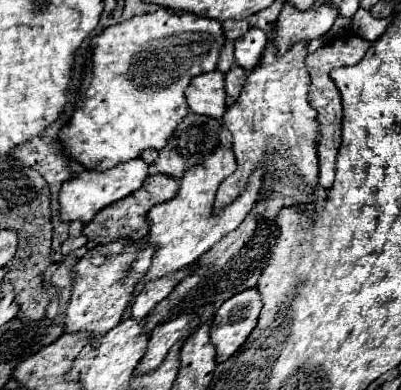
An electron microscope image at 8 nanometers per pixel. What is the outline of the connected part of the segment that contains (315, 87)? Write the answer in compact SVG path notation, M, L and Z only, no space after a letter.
M358 33L346 35L346 37L338 37L334 41L330 41L328 45L320 47L316 53L306 55L306 69L310 73L310 105L316 109L318 113L318 141L316 141L316 151L318 151L318 163L320 163L320 185L324 189L332 187L334 181L334 159L340 147L340 121L342 121L342 99L340 99L340 91L336 87L336 83L330 77L330 71L334 67L344 67L344 65L356 65L366 51L370 49L370 41L366 41L364 37L360 37Z

